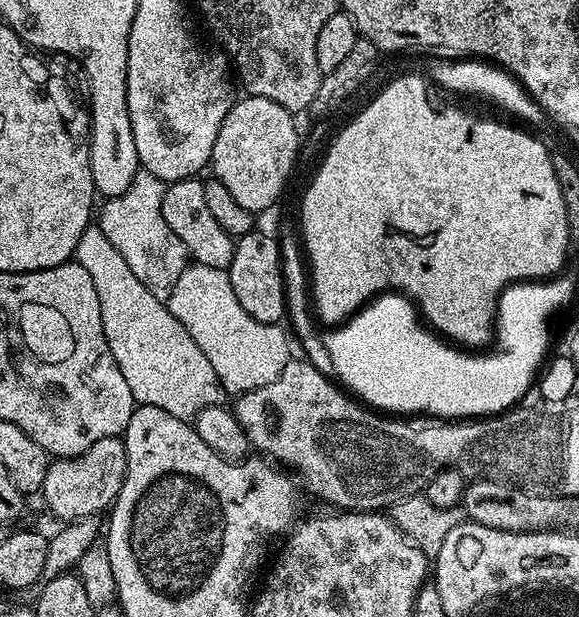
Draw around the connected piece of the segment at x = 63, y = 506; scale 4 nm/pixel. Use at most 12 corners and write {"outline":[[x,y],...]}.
{"outline":[[105,437],[56,458],[41,499],[59,521],[98,516],[119,496],[127,454]]}

